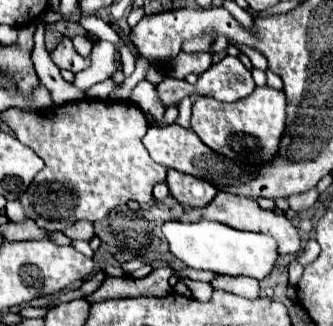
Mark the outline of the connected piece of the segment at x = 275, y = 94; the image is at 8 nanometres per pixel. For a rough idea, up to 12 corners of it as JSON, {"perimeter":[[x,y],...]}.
{"perimeter":[[283,90],[201,96],[191,128],[215,152],[265,164],[285,132]]}

